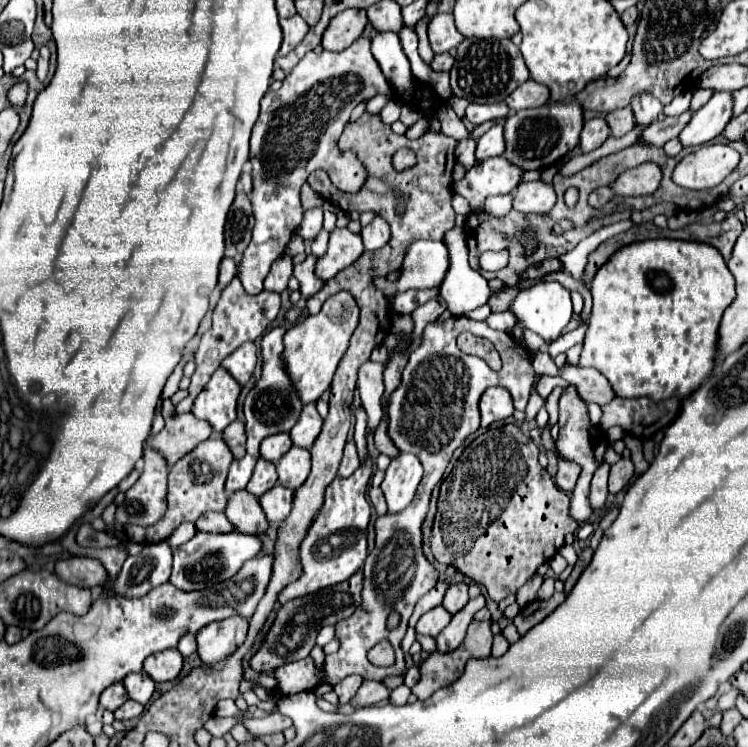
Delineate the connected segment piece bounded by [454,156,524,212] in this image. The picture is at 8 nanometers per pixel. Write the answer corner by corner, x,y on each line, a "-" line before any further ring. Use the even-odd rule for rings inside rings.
496,156
472,166
464,178
454,183
454,189
470,202
474,212
482,210
488,196
510,194
520,184
522,174
522,168
506,162
504,156

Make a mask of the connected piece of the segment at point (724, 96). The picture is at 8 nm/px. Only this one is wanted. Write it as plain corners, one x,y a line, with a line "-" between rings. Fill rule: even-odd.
716,92
706,106
692,114
692,120
680,134
680,142
684,146
700,146
716,138
732,118
732,94

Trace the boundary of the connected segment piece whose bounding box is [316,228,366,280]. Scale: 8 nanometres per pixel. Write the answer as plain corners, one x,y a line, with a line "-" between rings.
336,228
330,232
330,248
326,256
318,258
316,272
322,280
330,280
342,268
356,262
364,252
364,242
360,234
350,232
348,228

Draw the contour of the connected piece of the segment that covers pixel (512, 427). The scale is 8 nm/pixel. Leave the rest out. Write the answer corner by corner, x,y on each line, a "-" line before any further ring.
504,424
504,426
498,426
498,428
490,428
490,430
486,430
484,434
476,436
476,438
462,450
462,454
458,456
452,472
442,480
440,496
438,496
438,510
436,510
436,516
434,516
434,522
432,522
430,550
432,550
434,558
436,558
440,564
444,564
444,566
454,566
454,568
460,570
464,576
468,576
472,582
484,584
486,590
488,590
488,596
490,596
494,602
500,602
500,600
504,600
508,594
514,594
520,586
524,586
526,580
538,570
538,566
540,566
540,564
546,564
546,562
564,546
564,536
566,536
566,534
578,530
578,522
570,516
568,508
570,508
570,494
566,494
564,490
560,490
560,488
556,486
554,478
538,464
538,446
536,446
516,424

